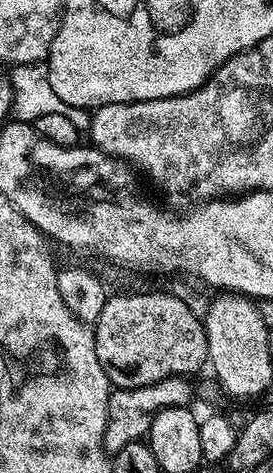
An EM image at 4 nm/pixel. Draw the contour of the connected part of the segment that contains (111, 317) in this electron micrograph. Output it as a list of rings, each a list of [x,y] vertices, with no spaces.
[[[112,293],[107,299],[104,311],[93,324],[95,332],[95,347],[97,348],[97,360],[101,360],[101,368],[105,368],[107,379],[111,381],[112,387],[120,390],[129,388],[145,388],[145,384],[157,384],[166,378],[178,378],[180,376],[191,376],[194,370],[199,370],[202,366],[206,367],[209,362],[207,346],[207,327],[204,319],[199,318],[191,311],[191,306],[183,298],[178,298],[175,294],[115,294]]]

